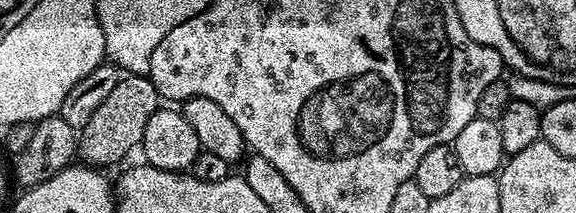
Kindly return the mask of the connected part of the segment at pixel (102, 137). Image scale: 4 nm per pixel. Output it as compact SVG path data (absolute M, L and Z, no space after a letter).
M127 74L120 77L118 84L105 96L105 101L97 112L93 112L89 124L85 124L77 138L77 154L88 166L108 168L119 162L130 150L138 151L143 145L145 124L149 124L149 116L160 109L161 99L157 88L146 74Z

